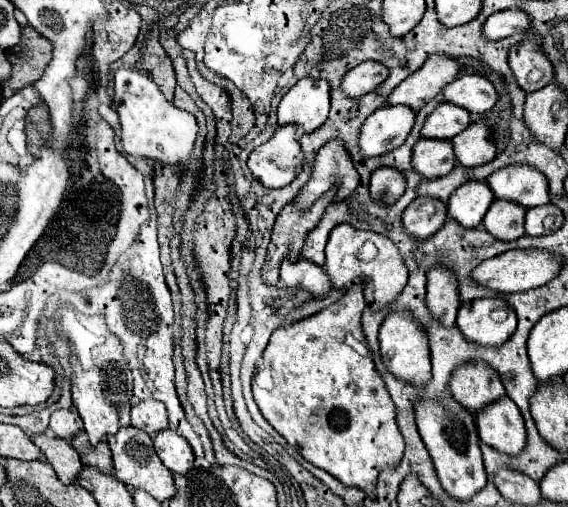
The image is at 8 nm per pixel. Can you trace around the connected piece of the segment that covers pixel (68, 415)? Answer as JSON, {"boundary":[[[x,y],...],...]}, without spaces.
{"boundary":[[[71,408],[71,410],[57,410],[57,412],[51,414],[49,428],[51,428],[51,432],[57,438],[69,442],[83,428],[83,422],[81,422],[81,416],[77,414],[75,408]]]}

